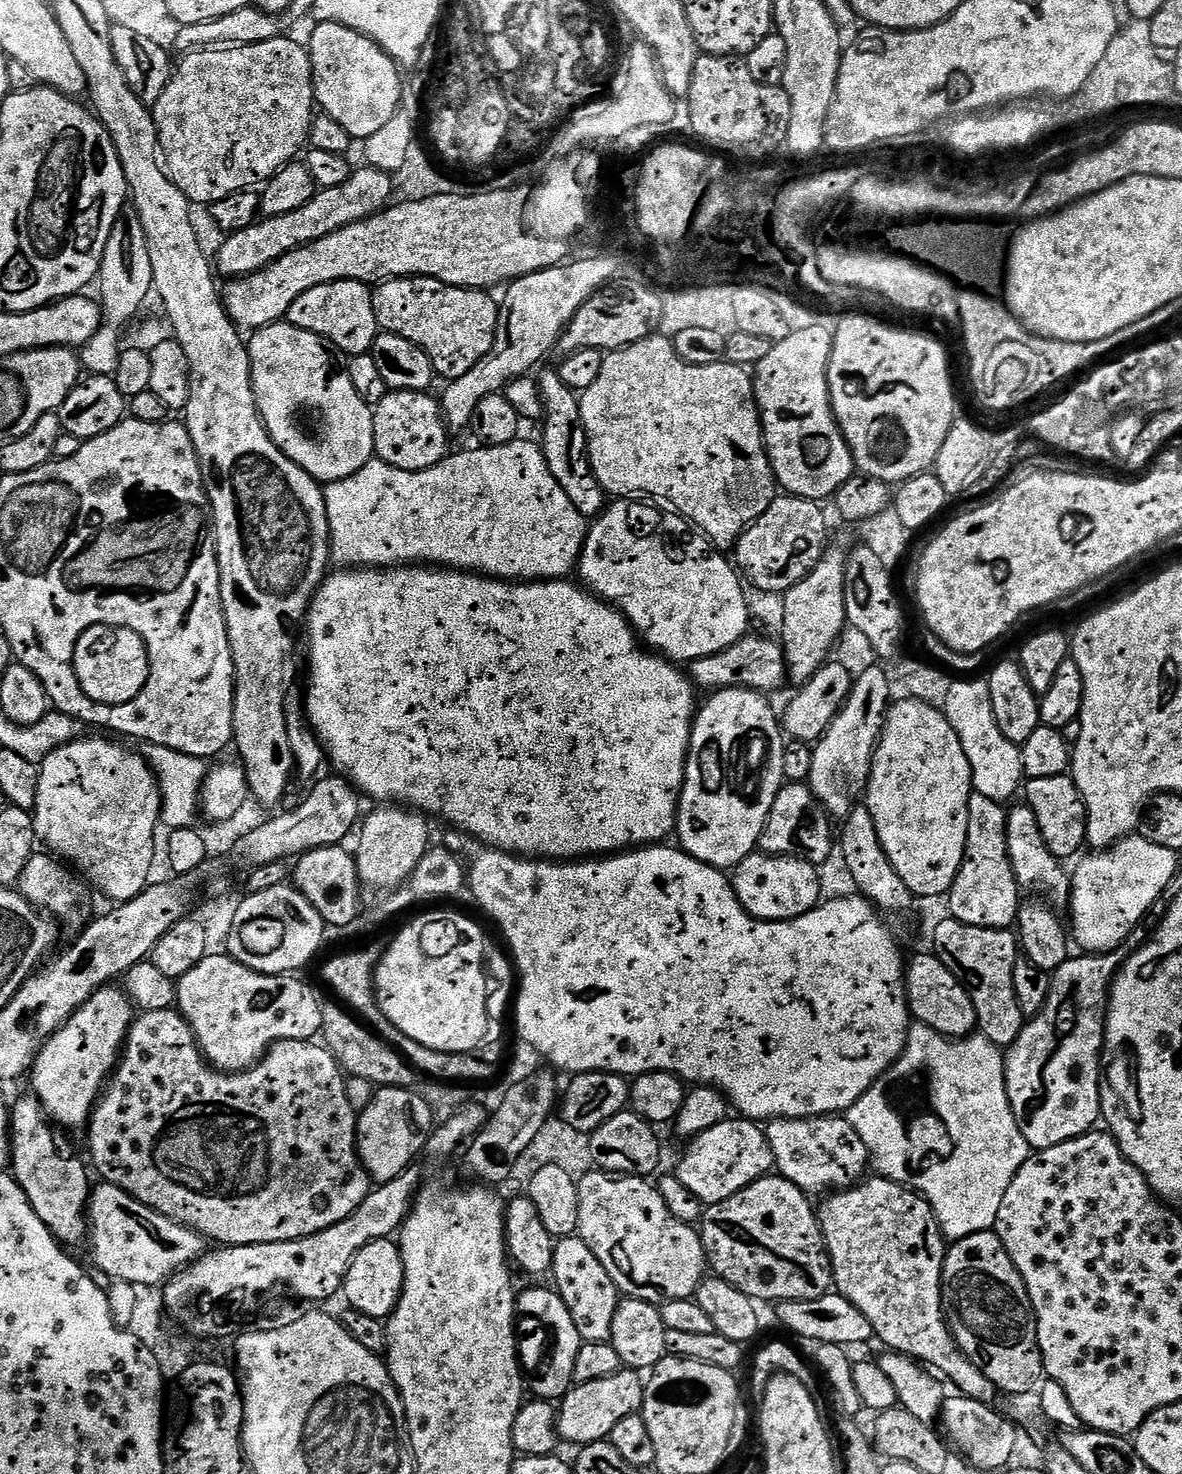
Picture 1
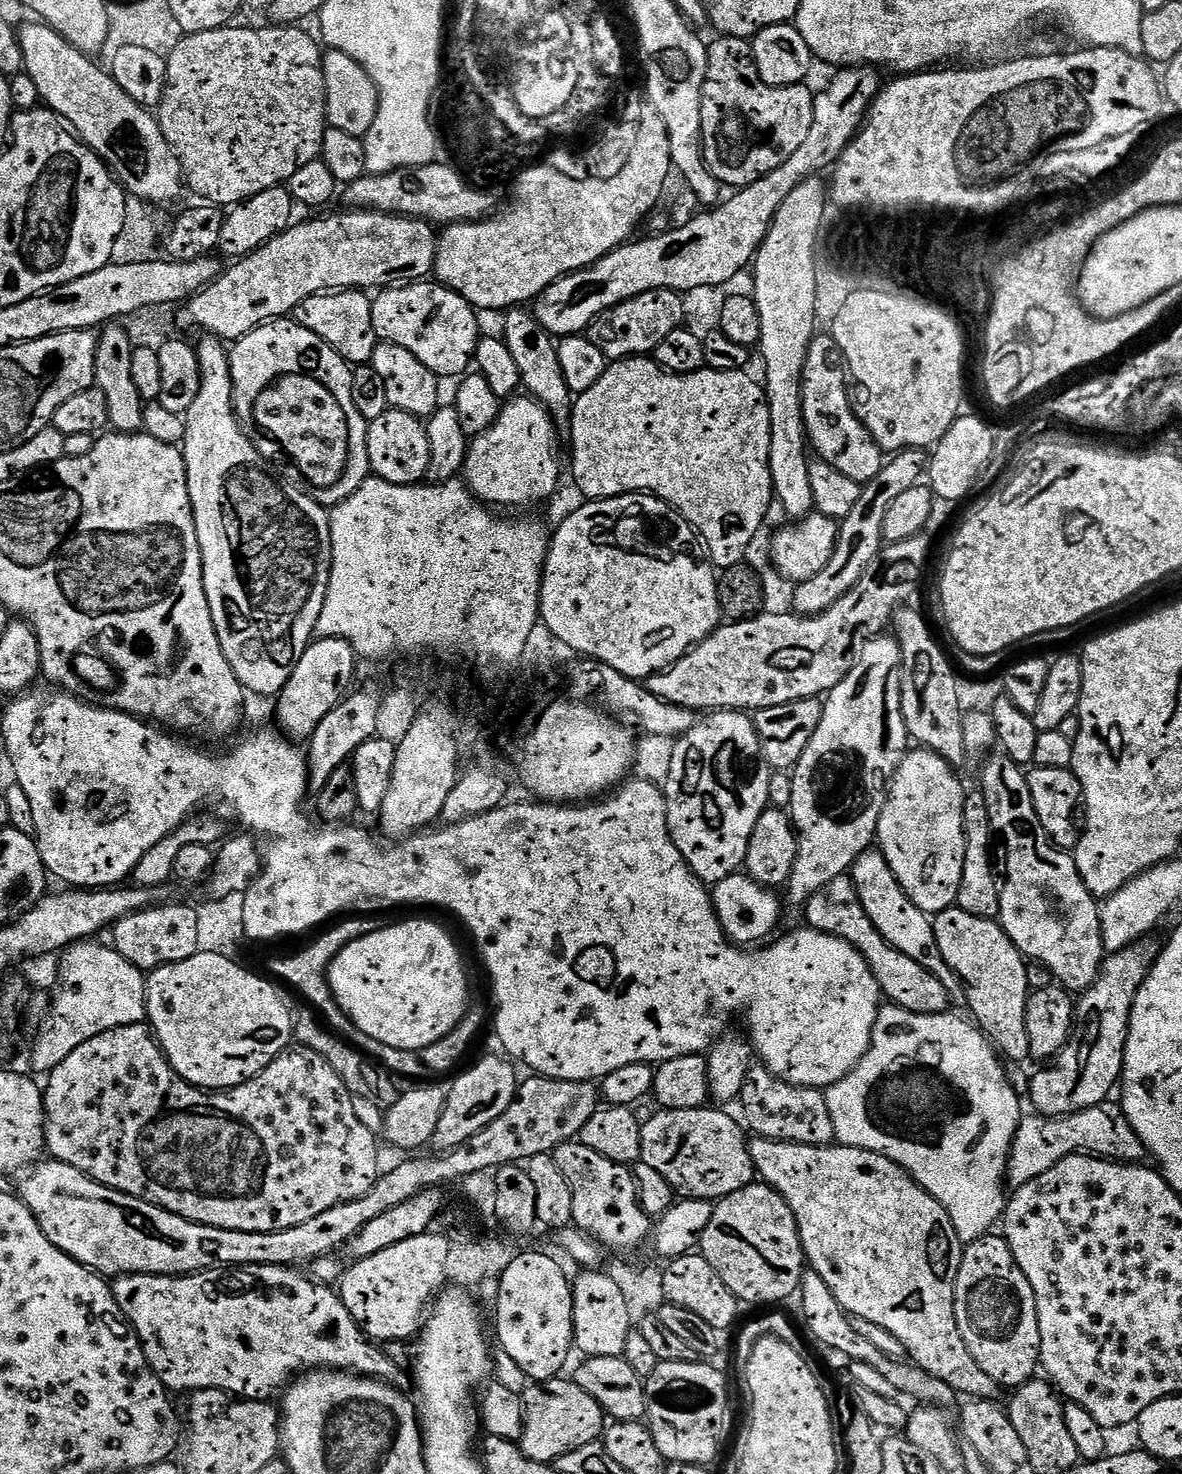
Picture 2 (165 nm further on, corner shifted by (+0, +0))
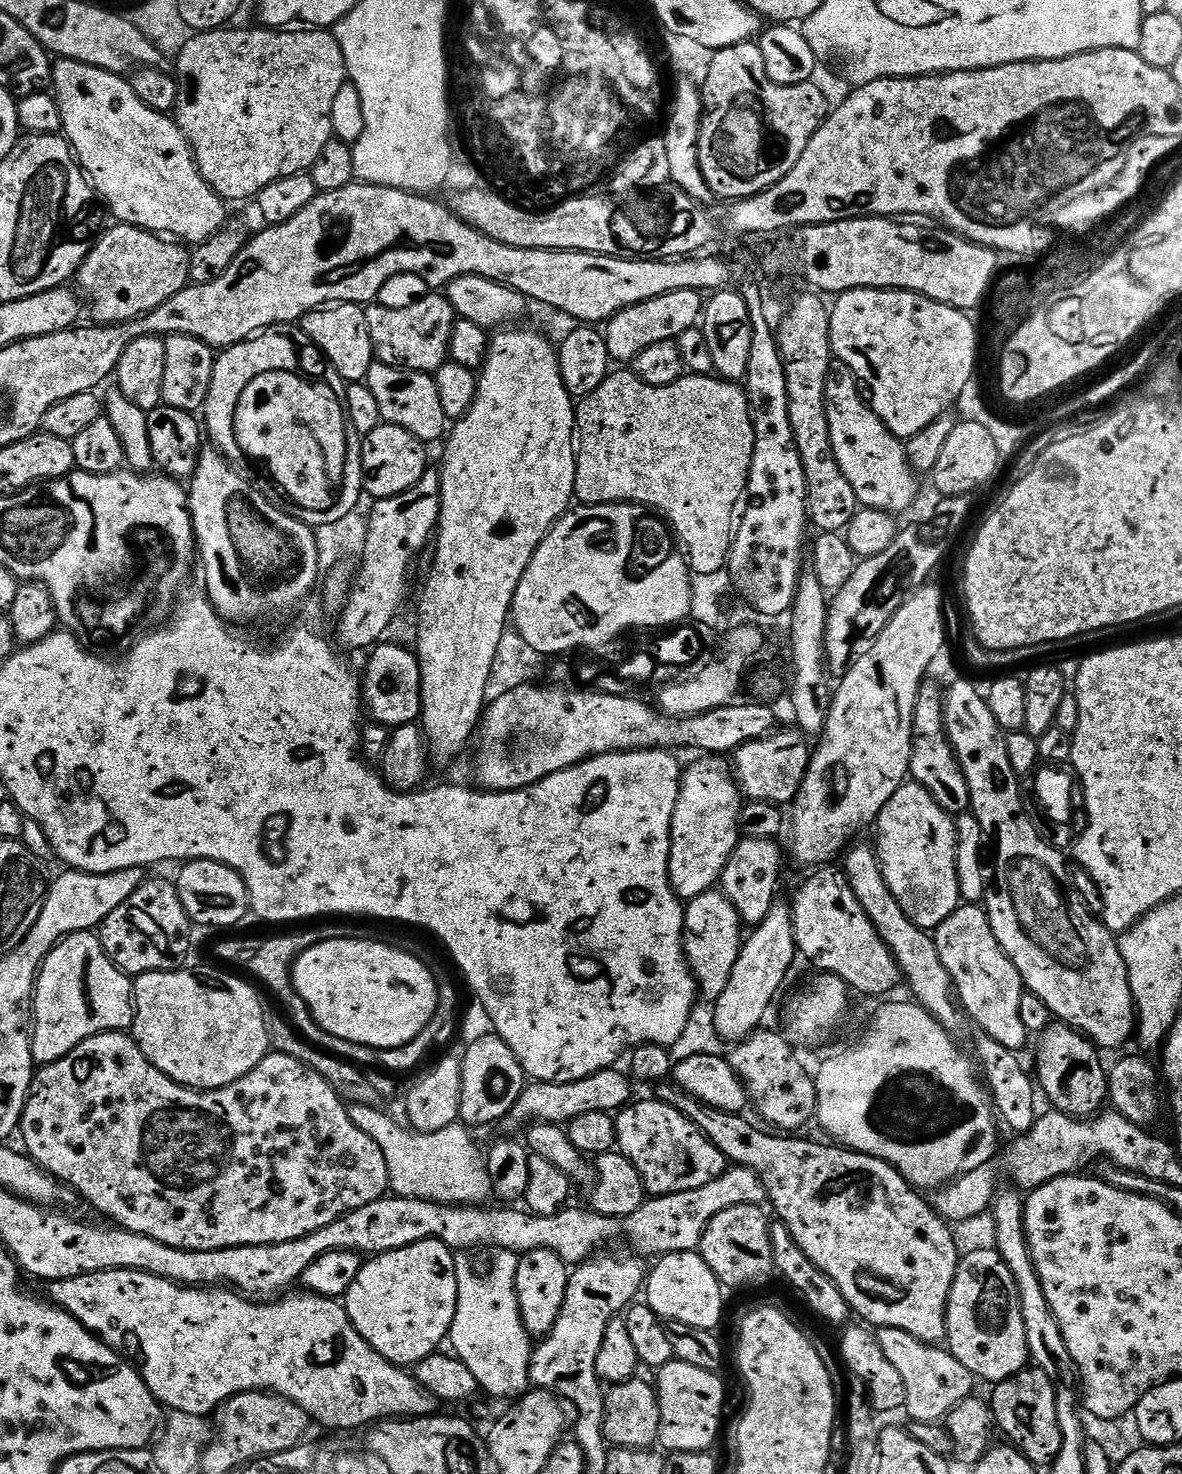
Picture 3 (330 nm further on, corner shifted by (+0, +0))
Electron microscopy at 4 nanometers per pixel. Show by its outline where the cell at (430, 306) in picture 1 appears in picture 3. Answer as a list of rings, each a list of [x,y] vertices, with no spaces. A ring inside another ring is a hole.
[[[447,295],[424,296],[405,308],[387,308],[380,303],[373,302],[366,308],[370,342],[374,346],[379,363],[429,374],[434,374],[442,365],[449,363],[450,334],[458,317],[450,306]]]

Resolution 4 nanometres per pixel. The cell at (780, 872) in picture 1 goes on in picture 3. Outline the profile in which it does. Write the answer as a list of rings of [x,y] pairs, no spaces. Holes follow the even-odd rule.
[[[723,891],[704,892],[698,898],[687,901],[684,909],[684,954],[692,973],[696,976],[698,992],[708,1002],[715,1002],[726,990],[726,982],[730,982],[730,974],[734,974],[734,962],[738,962],[738,954],[742,943],[742,921],[738,910],[728,901]]]

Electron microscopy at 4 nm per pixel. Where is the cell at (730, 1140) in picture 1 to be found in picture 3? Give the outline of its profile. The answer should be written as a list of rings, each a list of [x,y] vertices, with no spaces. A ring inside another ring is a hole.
[[[649,1098],[639,1104],[633,1102],[621,1108],[616,1121],[618,1150],[638,1170],[645,1193],[652,1196],[669,1196],[686,1190],[698,1190],[706,1182],[714,1182],[729,1167],[727,1156],[674,1106]]]

